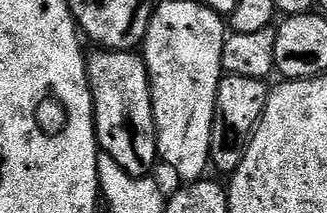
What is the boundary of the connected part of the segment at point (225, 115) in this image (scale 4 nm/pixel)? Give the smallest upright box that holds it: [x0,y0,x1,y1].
[208,74,269,177]

